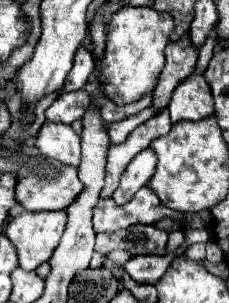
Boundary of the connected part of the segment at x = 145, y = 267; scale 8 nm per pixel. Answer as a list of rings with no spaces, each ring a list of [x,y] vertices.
[[[135,255],[125,263],[125,271],[139,285],[157,285],[157,281],[165,275],[171,265],[171,257],[167,255]]]

